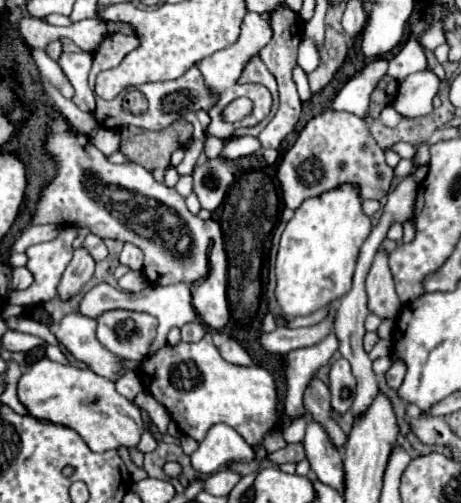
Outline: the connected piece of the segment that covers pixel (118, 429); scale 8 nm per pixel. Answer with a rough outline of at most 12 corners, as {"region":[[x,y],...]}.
{"region":[[32,363],[18,399],[96,453],[136,447],[140,409],[90,369]]}

